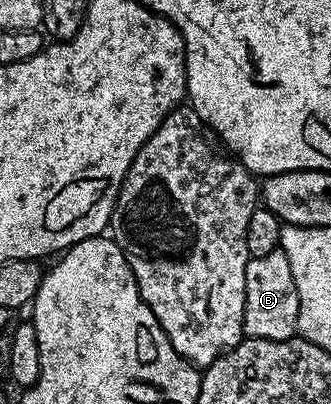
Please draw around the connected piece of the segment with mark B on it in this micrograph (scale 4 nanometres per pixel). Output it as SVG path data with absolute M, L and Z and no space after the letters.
M282 250L264 256L252 256L245 266L245 318L243 334L247 338L290 340L299 330L299 299L289 270L289 258Z

